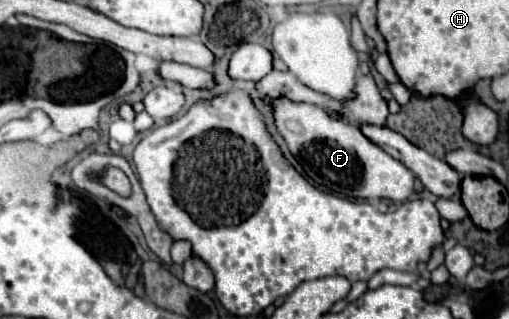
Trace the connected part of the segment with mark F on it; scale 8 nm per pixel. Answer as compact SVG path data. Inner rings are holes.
M285 97L273 101L275 123L289 151L303 165L307 177L323 191L349 199L391 199L405 201L413 193L415 175L381 147L371 143L359 127L329 117L323 107L309 103L293 103Z

